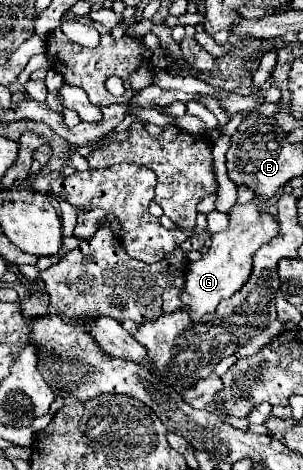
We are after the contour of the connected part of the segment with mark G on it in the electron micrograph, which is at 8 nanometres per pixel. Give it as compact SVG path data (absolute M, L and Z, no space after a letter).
M254 199L246 205L234 205L228 213L228 219L228 227L212 235L212 245L208 253L200 261L188 263L186 267L186 293L182 295L182 301L184 309L190 309L192 317L212 313L224 297L234 295L234 291L238 291L250 277L254 251L270 241L274 235L278 235L278 221L274 213L264 211Z

